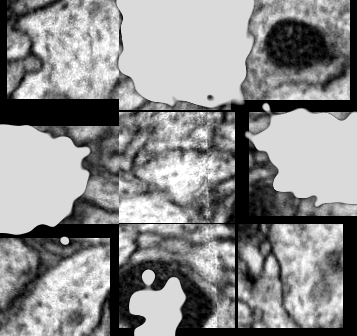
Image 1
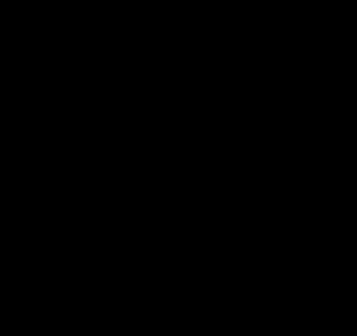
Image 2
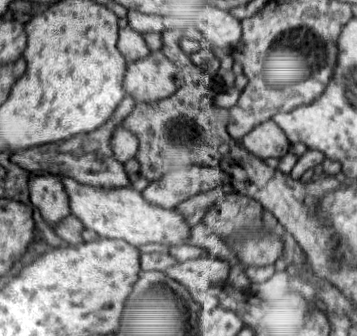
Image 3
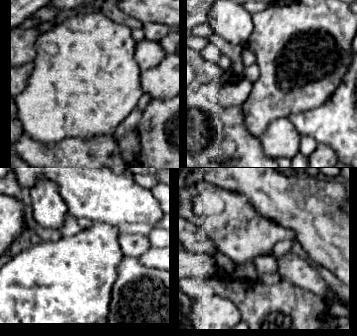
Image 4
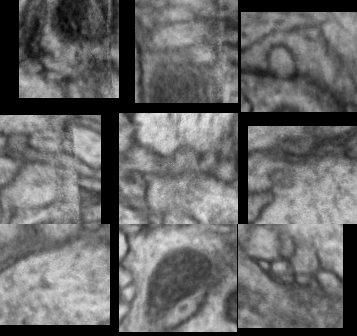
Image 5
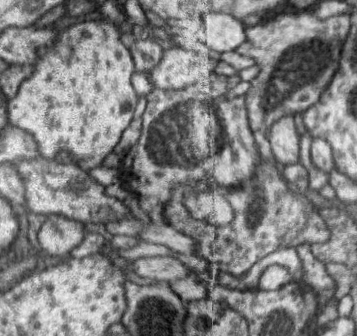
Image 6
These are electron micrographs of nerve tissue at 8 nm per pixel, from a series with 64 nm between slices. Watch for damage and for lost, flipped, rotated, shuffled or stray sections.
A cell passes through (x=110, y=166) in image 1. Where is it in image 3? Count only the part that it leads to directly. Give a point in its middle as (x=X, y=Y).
(x=125, y=148)

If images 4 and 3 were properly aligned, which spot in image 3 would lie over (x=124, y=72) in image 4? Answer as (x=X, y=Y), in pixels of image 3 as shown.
(x=109, y=62)

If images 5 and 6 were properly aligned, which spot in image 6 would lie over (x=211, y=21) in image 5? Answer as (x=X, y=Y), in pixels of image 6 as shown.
(x=204, y=263)

